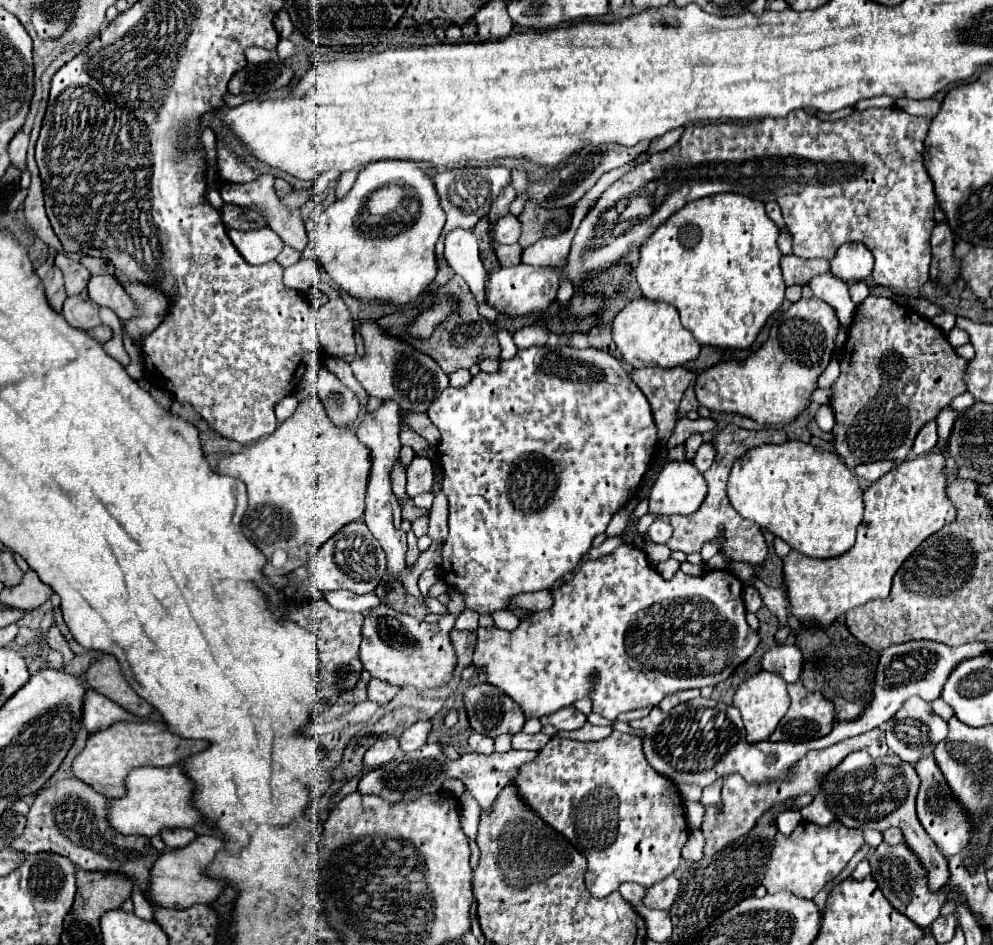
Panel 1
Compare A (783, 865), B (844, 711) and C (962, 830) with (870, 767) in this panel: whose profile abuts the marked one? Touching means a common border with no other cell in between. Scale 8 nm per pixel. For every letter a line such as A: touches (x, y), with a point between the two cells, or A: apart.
A: touches (848, 826)
B: apart
C: touches (919, 819)

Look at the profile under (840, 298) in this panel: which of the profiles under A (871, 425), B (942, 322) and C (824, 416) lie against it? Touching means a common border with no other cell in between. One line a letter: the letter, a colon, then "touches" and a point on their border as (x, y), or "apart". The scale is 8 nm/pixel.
A: touches (855, 314)
B: apart
C: apart

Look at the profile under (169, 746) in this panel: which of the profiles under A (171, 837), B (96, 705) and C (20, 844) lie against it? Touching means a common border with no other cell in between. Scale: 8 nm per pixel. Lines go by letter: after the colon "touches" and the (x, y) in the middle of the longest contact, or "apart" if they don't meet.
A: apart
B: touches (117, 722)
C: touches (91, 786)

